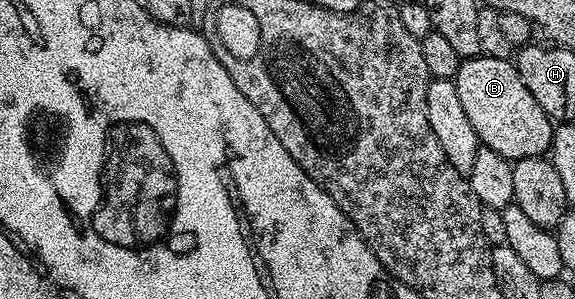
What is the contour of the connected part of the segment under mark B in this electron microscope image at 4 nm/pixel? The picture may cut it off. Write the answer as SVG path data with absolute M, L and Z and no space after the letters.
M480 55L460 60L459 70L453 79L461 107L477 131L480 146L505 155L509 162L544 156L551 147L553 122L541 111L537 99L529 95L529 87L521 83L521 75L508 59Z

